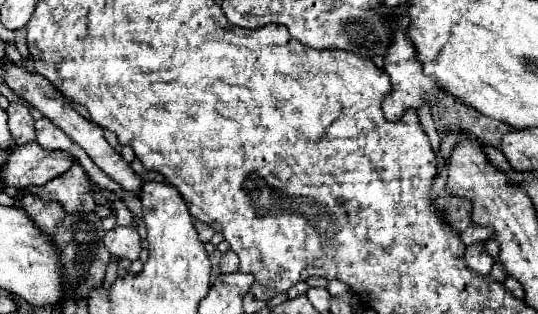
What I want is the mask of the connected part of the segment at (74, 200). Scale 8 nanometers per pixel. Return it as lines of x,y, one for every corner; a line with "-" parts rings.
73,161
69,171
55,177
47,185
41,185
39,189
27,189
27,191
63,203
67,213
93,213
97,207
93,197
95,187
89,175
85,173
85,169
79,165
79,161

